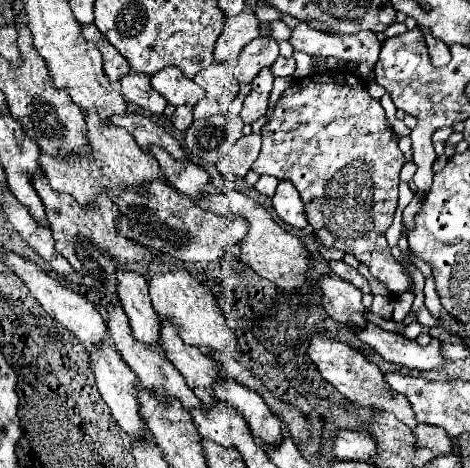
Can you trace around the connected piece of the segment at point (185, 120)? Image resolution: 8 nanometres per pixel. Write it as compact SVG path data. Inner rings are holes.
M177 107L171 121L179 131L187 131L193 123L193 107Z

